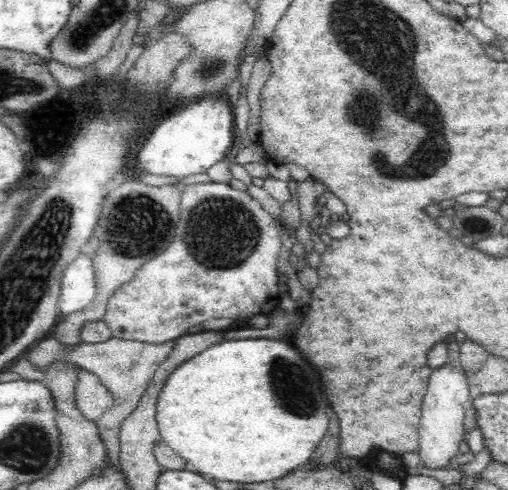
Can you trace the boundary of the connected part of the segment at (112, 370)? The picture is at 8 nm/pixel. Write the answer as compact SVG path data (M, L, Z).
M111 336L102 342L82 342L75 347L66 349L55 338L41 340L29 351L27 359L37 369L46 371L47 364L54 359L65 358L75 362L87 371L94 373L101 383L114 397L114 405L107 409L101 417L97 418L96 427L106 449L107 462L116 464L120 452L120 432L122 424L131 416L139 406L150 381L153 379L157 368L165 358L175 349L175 340L163 343L147 343L141 340L130 340Z

